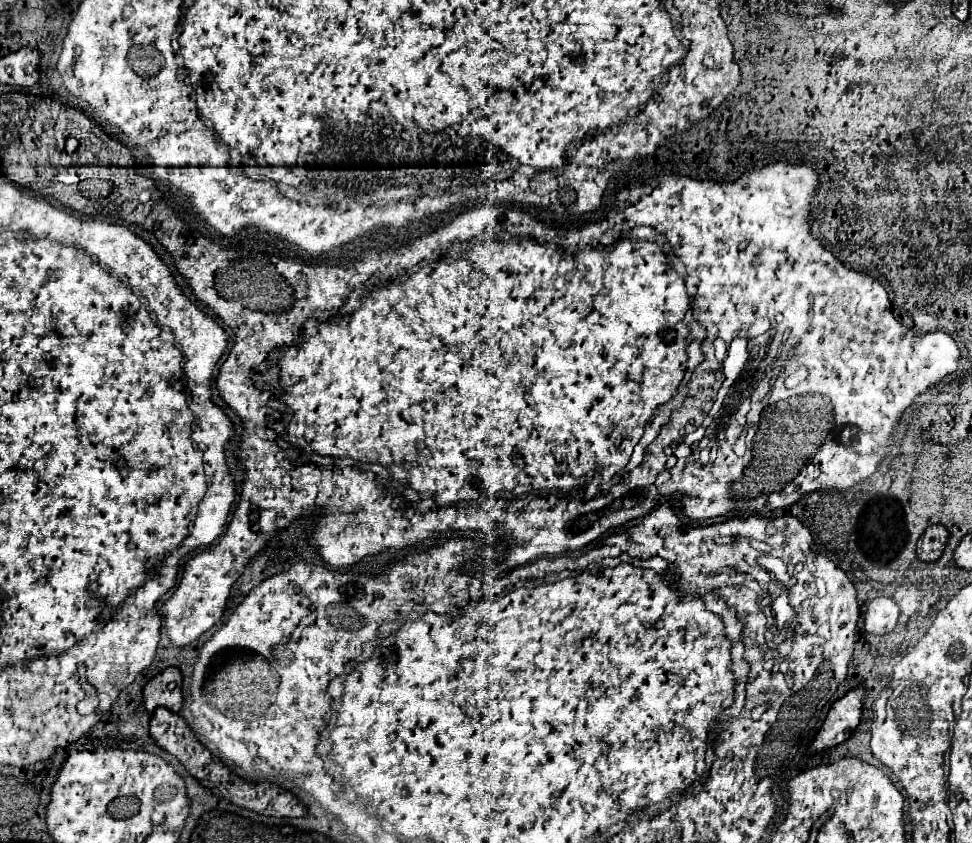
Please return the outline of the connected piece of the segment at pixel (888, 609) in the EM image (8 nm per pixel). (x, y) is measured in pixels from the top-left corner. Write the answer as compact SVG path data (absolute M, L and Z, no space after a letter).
M890 596L874 598L864 614L864 630L870 634L886 634L896 626L896 620L900 616L898 604Z

